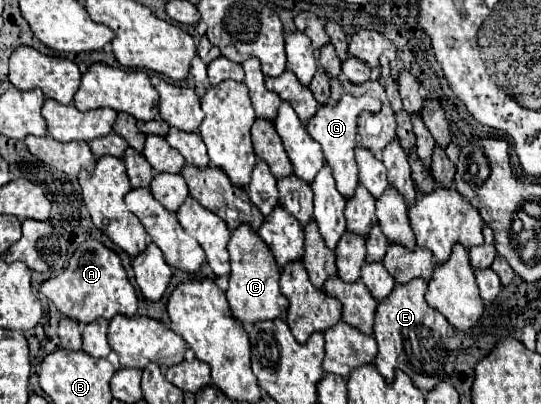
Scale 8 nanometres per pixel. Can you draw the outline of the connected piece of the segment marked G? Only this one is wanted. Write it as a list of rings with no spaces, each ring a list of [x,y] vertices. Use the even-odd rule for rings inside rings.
[[[345,94],[339,102],[331,102],[331,104],[319,106],[317,116],[313,116],[307,122],[307,132],[311,134],[311,138],[315,138],[321,144],[323,154],[325,154],[325,160],[327,160],[327,164],[333,170],[333,176],[335,176],[335,182],[337,182],[337,190],[345,198],[353,196],[353,192],[355,192],[355,188],[359,184],[359,178],[357,178],[357,162],[355,162],[353,148],[357,144],[357,116],[365,108],[375,108],[375,112],[377,112],[379,110],[379,102],[373,100],[373,98],[369,98],[369,96],[353,98],[353,96]]]

